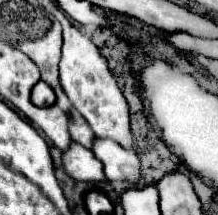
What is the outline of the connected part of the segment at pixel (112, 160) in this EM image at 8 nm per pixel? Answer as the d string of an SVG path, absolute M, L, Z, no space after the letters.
M94 138L92 152L104 164L108 180L122 180L130 184L140 180L140 160L132 150L122 150L122 146L118 146L118 142L110 142L110 138Z

